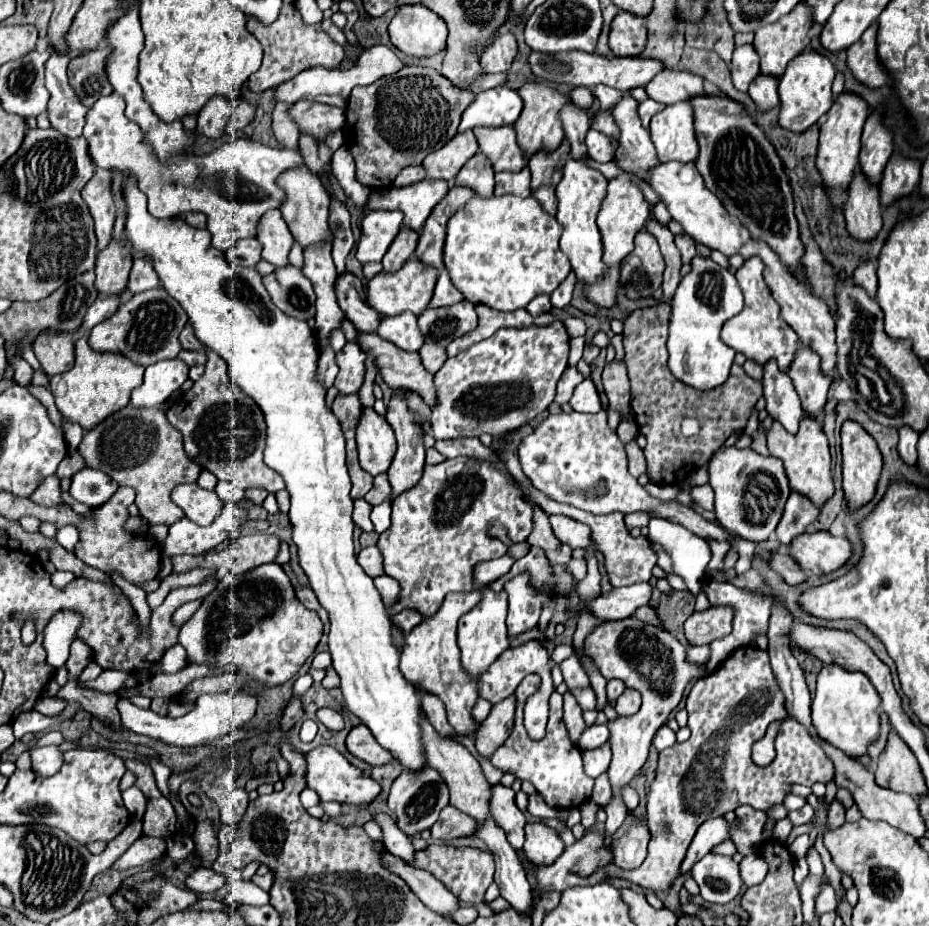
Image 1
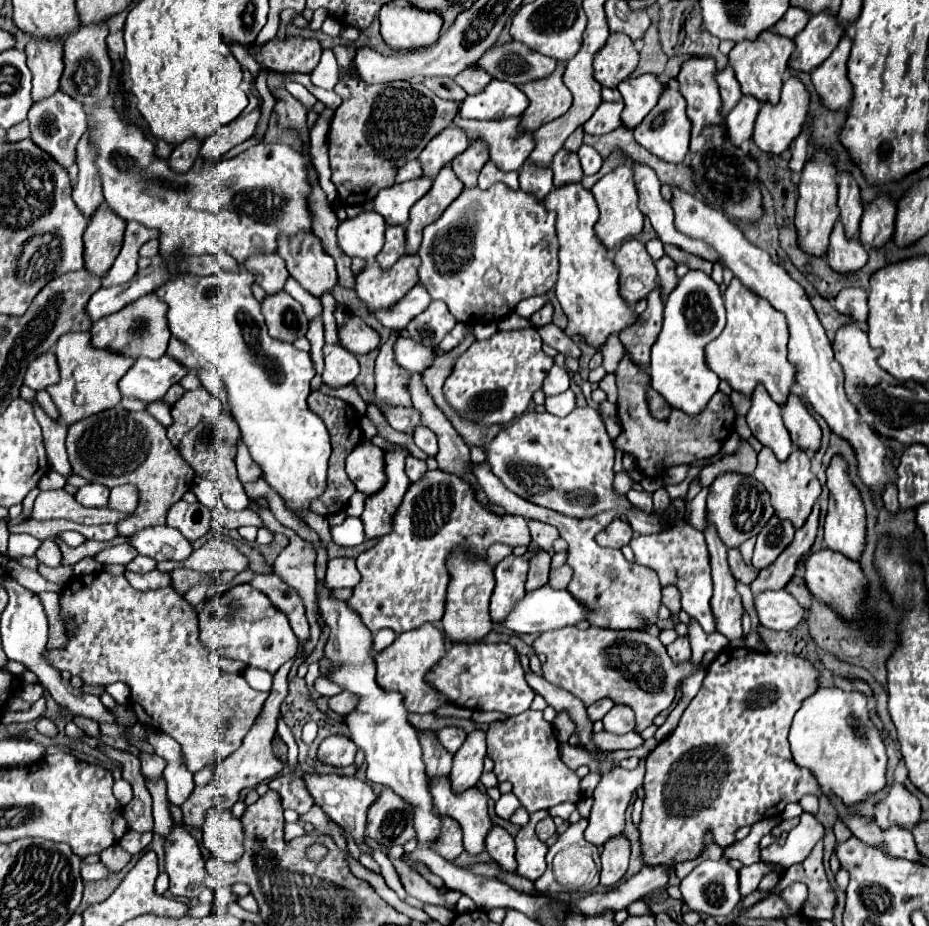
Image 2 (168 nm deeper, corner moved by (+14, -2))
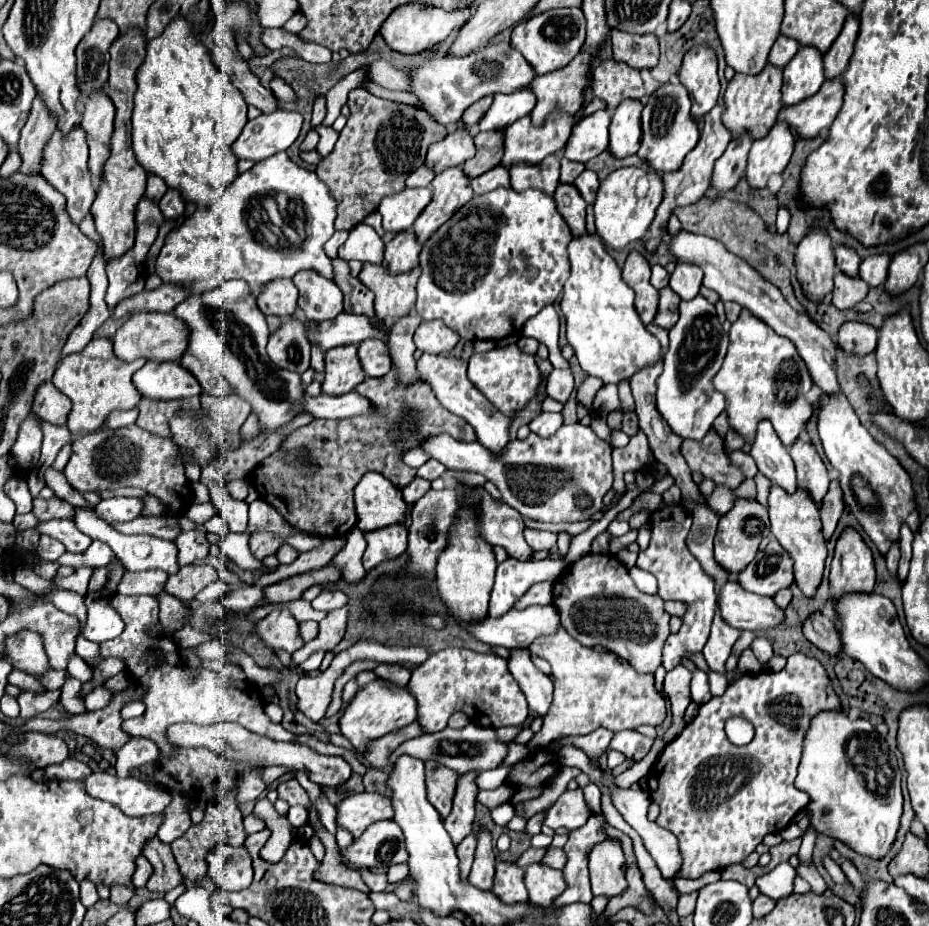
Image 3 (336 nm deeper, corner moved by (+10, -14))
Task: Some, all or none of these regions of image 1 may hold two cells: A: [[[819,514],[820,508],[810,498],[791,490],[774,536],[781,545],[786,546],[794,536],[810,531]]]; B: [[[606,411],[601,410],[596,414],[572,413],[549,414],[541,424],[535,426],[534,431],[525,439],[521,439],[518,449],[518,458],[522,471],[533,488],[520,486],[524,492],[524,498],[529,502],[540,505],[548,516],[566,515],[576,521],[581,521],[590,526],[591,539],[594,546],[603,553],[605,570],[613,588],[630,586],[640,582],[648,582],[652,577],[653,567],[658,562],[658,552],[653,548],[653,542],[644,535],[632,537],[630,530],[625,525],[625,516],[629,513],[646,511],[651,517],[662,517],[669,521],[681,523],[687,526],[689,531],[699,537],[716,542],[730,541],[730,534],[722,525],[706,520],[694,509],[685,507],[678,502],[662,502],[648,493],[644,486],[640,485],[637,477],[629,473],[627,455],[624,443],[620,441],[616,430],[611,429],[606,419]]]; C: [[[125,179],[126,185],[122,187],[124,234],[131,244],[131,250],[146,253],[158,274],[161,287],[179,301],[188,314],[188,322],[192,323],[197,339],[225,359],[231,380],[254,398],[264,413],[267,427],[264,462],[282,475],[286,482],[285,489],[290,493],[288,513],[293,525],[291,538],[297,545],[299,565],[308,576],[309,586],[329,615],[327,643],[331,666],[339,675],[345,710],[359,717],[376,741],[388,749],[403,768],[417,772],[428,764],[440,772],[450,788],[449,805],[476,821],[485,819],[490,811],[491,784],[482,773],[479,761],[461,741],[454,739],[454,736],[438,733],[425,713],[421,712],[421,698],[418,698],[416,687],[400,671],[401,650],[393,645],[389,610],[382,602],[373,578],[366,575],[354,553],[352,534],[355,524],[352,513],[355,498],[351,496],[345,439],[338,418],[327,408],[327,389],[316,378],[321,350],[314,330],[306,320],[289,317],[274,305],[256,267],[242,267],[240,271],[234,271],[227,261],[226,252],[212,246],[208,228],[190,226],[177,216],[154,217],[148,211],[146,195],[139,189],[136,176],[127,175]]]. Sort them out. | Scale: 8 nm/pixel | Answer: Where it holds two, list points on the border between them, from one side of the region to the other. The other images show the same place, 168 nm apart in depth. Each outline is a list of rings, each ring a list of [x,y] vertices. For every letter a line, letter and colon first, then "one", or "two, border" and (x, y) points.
A: one
B: two, border (533, 488), (537, 488), (552, 499), (565, 502), (594, 514), (618, 510), (624, 516)
C: two, border (421, 712), (418, 716), (419, 735), (423, 755), (427, 763)

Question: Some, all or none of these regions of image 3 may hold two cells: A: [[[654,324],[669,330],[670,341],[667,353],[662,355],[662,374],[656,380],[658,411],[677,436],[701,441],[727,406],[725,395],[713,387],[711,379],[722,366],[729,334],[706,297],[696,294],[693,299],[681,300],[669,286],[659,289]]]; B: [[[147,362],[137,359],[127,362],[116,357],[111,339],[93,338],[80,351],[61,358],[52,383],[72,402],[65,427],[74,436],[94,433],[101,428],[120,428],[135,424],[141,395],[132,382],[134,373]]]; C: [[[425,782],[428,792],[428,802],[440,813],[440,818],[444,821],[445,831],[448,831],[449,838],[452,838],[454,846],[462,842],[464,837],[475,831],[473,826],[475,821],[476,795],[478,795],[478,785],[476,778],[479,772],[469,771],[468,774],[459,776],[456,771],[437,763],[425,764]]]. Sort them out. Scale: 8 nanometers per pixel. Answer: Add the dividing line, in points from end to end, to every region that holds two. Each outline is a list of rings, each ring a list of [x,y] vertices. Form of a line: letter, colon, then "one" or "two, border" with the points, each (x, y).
A: two, border (681, 300), (678, 306), (678, 318), (670, 327), (670, 330)
B: two, border (136, 407), (114, 410), (107, 417), (104, 426)
C: two, border (459, 776), (456, 781), (451, 808), (446, 817), (442, 819)

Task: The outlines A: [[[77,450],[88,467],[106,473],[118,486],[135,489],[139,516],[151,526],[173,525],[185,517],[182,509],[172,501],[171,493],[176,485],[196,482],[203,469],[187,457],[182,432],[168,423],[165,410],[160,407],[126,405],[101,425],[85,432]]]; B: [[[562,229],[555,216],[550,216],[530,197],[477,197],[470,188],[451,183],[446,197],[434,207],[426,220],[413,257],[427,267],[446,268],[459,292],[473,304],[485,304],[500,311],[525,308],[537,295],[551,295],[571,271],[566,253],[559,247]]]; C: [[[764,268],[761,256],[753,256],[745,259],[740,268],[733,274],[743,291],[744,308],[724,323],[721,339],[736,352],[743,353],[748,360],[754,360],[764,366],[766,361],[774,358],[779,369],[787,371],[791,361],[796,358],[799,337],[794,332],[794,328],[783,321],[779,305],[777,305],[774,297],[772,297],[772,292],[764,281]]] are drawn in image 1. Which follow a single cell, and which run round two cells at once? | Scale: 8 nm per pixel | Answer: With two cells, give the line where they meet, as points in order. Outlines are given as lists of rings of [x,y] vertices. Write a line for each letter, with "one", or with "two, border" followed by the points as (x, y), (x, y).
A: one
B: two, border (474, 196), (447, 221), (445, 243), (443, 245), (443, 264), (445, 267)
C: one

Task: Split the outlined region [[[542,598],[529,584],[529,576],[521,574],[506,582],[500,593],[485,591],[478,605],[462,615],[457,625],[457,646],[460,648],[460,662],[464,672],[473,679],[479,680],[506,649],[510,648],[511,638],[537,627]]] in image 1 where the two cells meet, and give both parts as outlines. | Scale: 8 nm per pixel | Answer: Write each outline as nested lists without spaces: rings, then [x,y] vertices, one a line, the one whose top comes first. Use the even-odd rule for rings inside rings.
[[[521,574],[504,585],[508,596],[508,612],[506,618],[507,634],[509,638],[515,638],[525,631],[537,627],[541,609],[542,598],[529,584],[529,576]]]
[[[503,590],[500,593],[485,591],[483,599],[478,605],[462,615],[457,625],[457,646],[460,648],[460,662],[464,672],[473,679],[479,680],[506,649],[510,648],[511,638],[507,634],[506,618],[509,602],[507,593]]]

